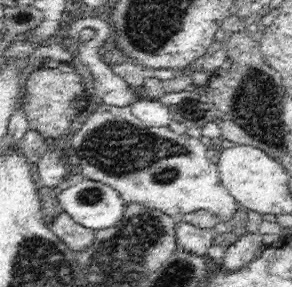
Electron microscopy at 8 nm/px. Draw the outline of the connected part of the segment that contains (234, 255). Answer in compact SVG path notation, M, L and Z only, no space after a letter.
M246 232L227 247L223 259L223 270L238 271L255 260L257 252L264 247L264 240L257 232Z

